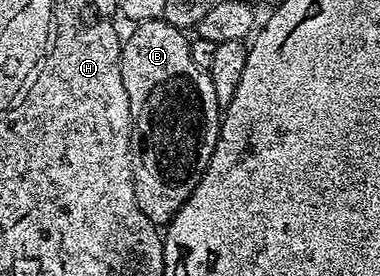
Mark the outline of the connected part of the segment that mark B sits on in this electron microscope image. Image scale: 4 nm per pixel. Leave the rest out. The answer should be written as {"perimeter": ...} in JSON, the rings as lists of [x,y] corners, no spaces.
{"perimeter":[[[161,18],[141,21],[135,28],[138,29],[130,37],[125,37],[120,62],[124,90],[130,99],[130,165],[134,167],[134,193],[136,206],[144,210],[144,218],[165,226],[178,213],[180,206],[188,202],[204,170],[208,170],[208,162],[218,141],[220,109],[216,90],[212,90],[210,73],[192,62],[190,40],[183,29]]]}

